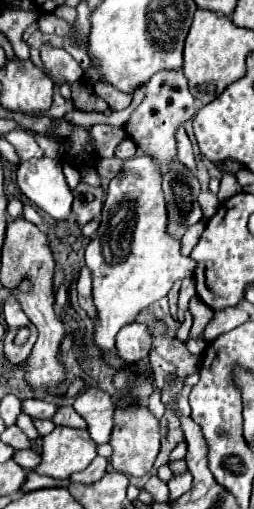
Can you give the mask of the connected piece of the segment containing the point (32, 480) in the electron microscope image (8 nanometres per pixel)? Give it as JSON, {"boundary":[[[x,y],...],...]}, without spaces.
{"boundary":[[[28,473],[24,485],[20,487],[20,493],[34,491],[34,489],[40,489],[40,487],[68,487],[68,481],[56,481],[56,479],[50,479],[50,477],[40,477],[38,473]]]}

